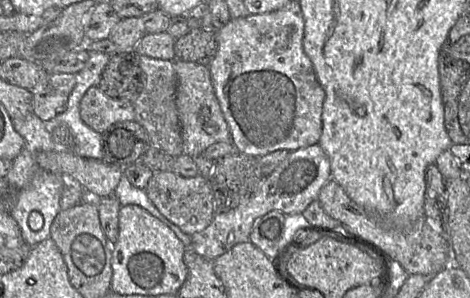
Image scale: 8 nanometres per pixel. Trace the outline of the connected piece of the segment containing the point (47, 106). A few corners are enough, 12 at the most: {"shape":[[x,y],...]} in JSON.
{"shape":[[47,73],[32,89],[33,113],[54,122],[75,73]]}

